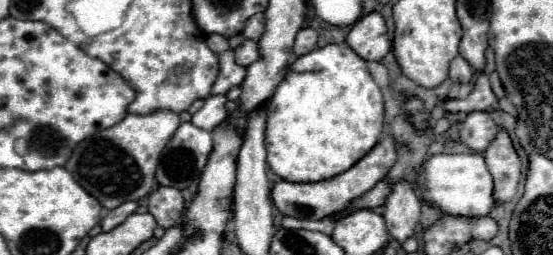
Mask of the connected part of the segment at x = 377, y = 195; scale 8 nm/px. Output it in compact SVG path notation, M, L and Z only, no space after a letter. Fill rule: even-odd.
M379 182L373 190L369 190L365 196L361 196L359 200L355 200L349 210L357 210L357 208L375 208L381 206L385 202L385 196L389 194L389 184L387 182Z

